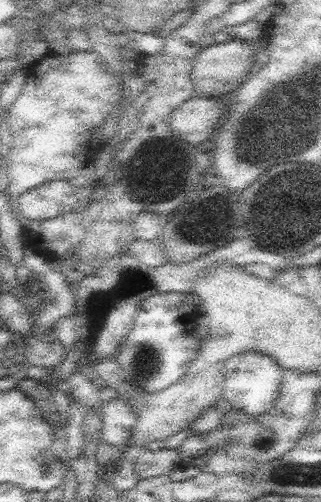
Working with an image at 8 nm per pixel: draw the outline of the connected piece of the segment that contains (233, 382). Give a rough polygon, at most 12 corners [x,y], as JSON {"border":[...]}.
{"border":[[268,354],[226,359],[223,398],[243,415],[268,412],[284,368]]}

